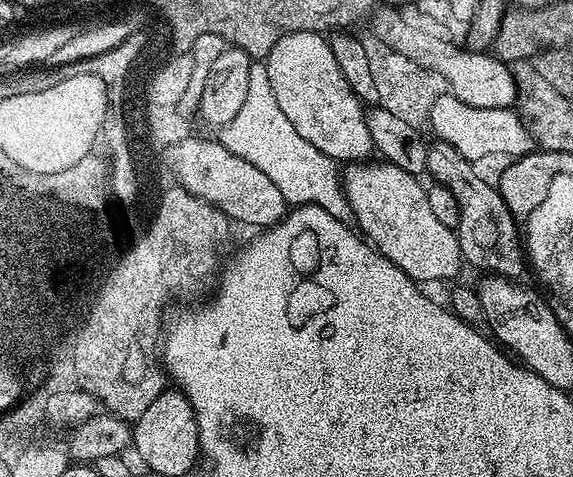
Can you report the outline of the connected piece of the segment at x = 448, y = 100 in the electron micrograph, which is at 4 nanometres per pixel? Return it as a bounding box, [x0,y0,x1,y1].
[428,92,535,160]

